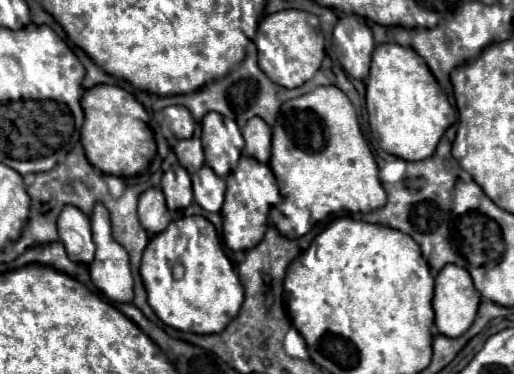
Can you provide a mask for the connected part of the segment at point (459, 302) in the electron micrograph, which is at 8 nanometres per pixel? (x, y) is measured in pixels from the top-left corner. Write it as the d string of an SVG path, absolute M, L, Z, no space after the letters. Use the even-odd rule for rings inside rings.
M447 265L439 271L435 279L435 297L433 297L433 309L435 309L435 325L437 331L445 337L461 337L473 323L477 315L477 307L481 303L481 295L473 285L471 275L459 267L459 265Z

